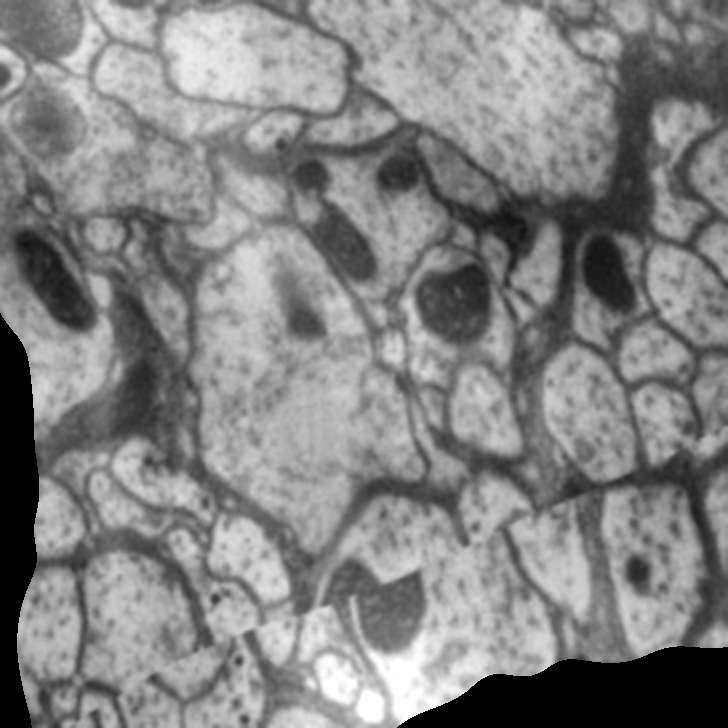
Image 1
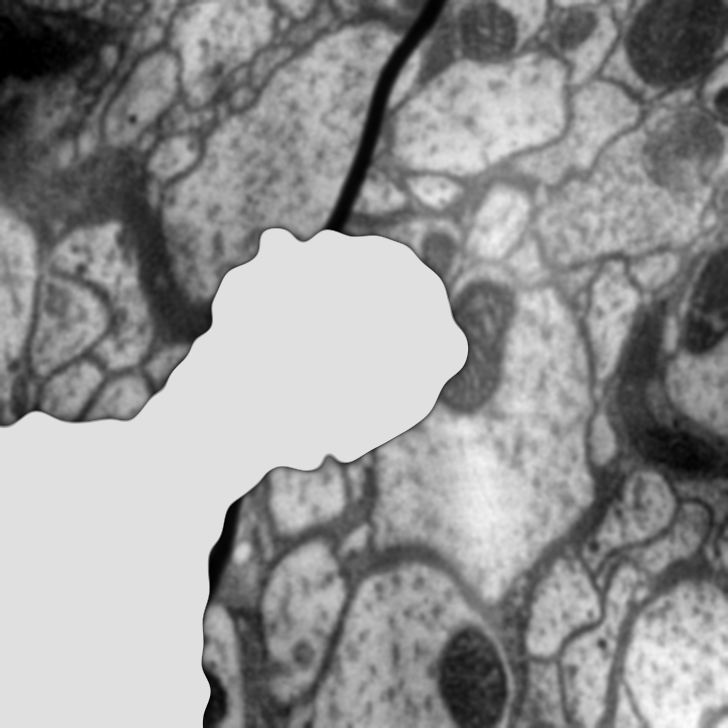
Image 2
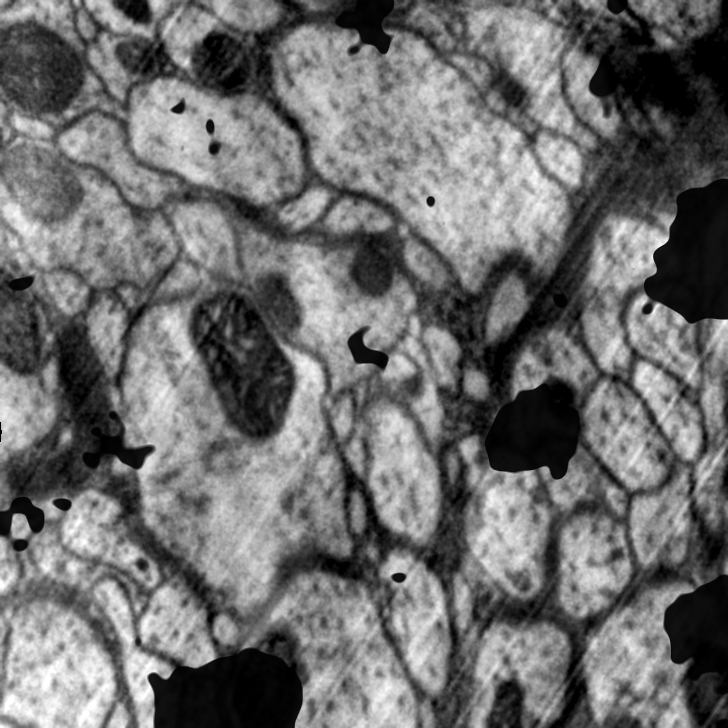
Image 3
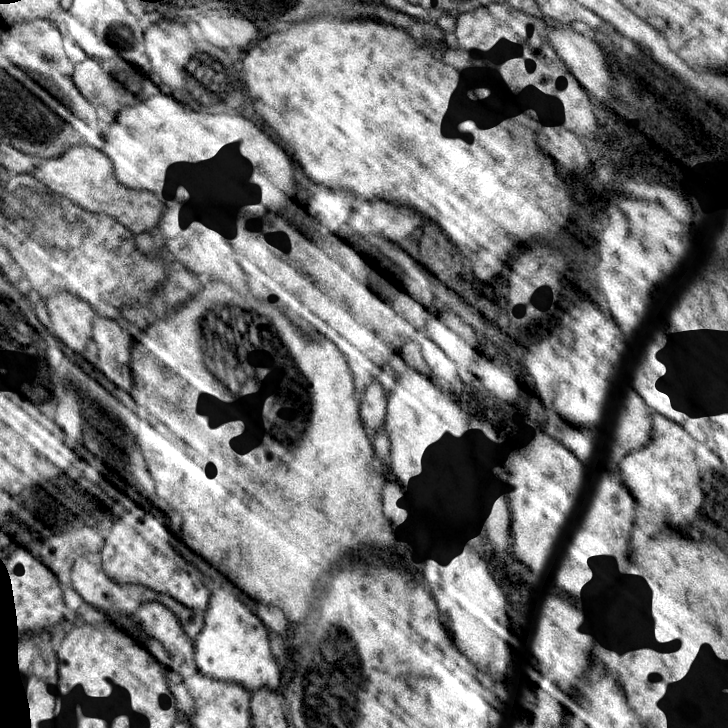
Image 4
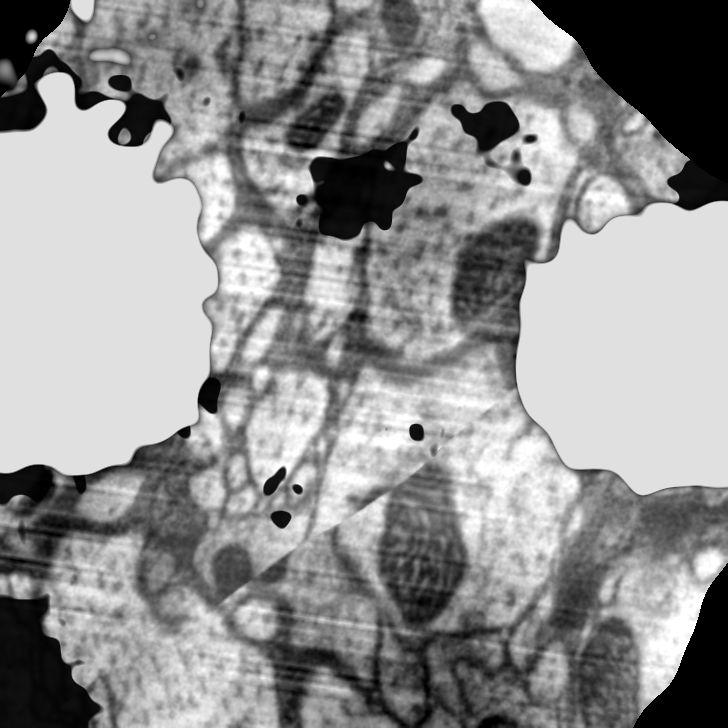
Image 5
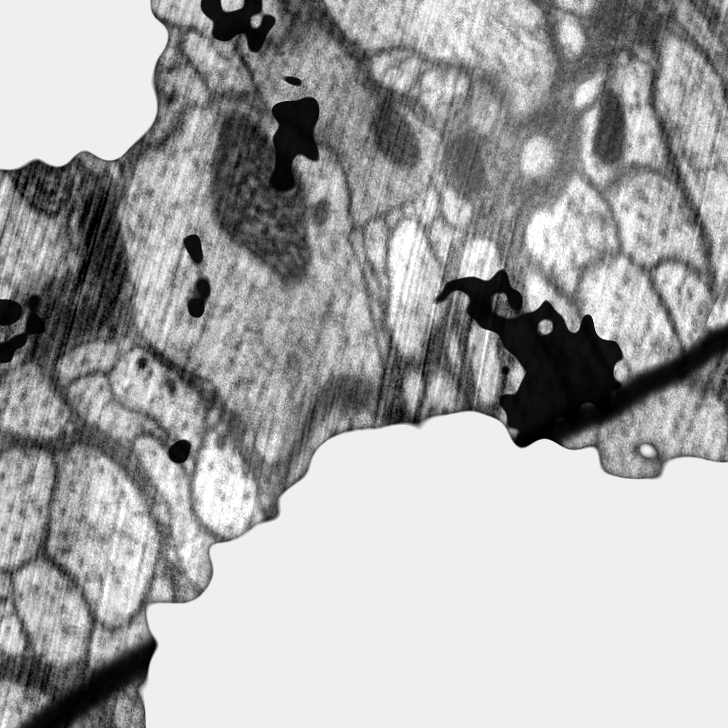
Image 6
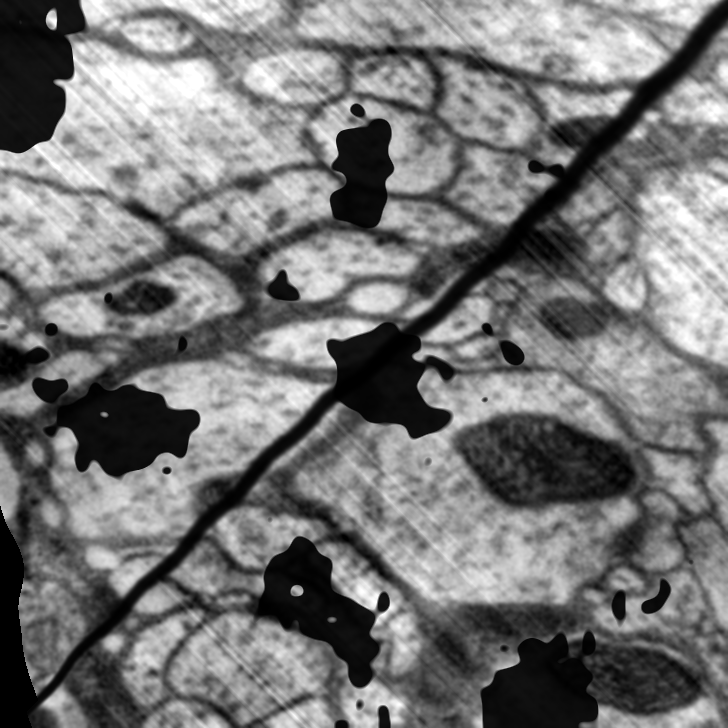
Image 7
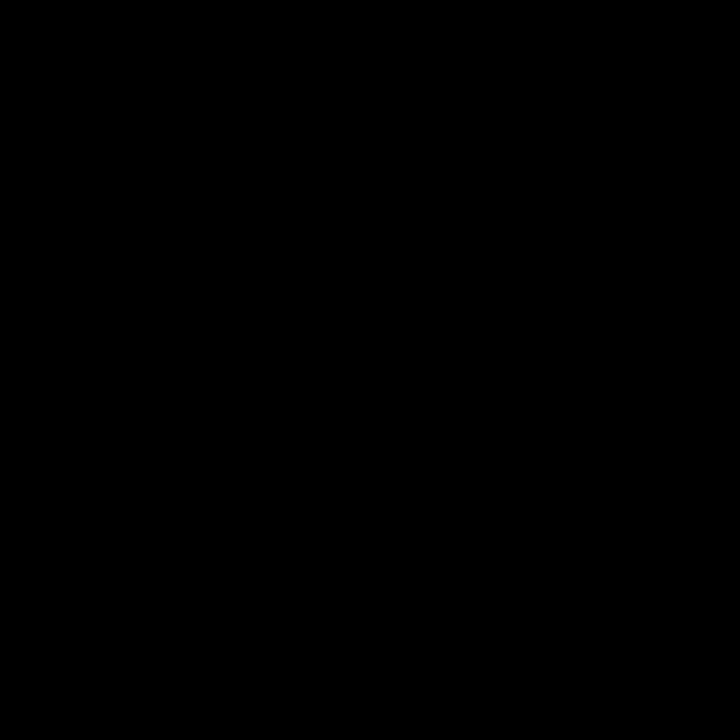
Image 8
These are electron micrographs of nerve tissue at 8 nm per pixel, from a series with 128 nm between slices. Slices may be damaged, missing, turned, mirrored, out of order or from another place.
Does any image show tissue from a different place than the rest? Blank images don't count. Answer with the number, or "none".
none

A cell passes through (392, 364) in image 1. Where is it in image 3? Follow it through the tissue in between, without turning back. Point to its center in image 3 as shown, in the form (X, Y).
(342, 418)

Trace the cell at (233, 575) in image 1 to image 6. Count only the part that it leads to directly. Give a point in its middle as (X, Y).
(225, 498)

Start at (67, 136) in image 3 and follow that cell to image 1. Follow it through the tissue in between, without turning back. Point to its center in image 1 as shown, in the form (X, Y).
(137, 78)

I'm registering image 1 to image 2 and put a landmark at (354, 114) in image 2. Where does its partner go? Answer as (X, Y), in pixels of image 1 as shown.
(394, 10)

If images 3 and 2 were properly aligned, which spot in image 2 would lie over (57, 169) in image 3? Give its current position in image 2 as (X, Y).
(663, 135)

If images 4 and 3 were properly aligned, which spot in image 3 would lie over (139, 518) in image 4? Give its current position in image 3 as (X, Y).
(103, 483)

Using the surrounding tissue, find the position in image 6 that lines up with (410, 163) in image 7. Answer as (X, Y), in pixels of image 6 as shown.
(597, 290)

